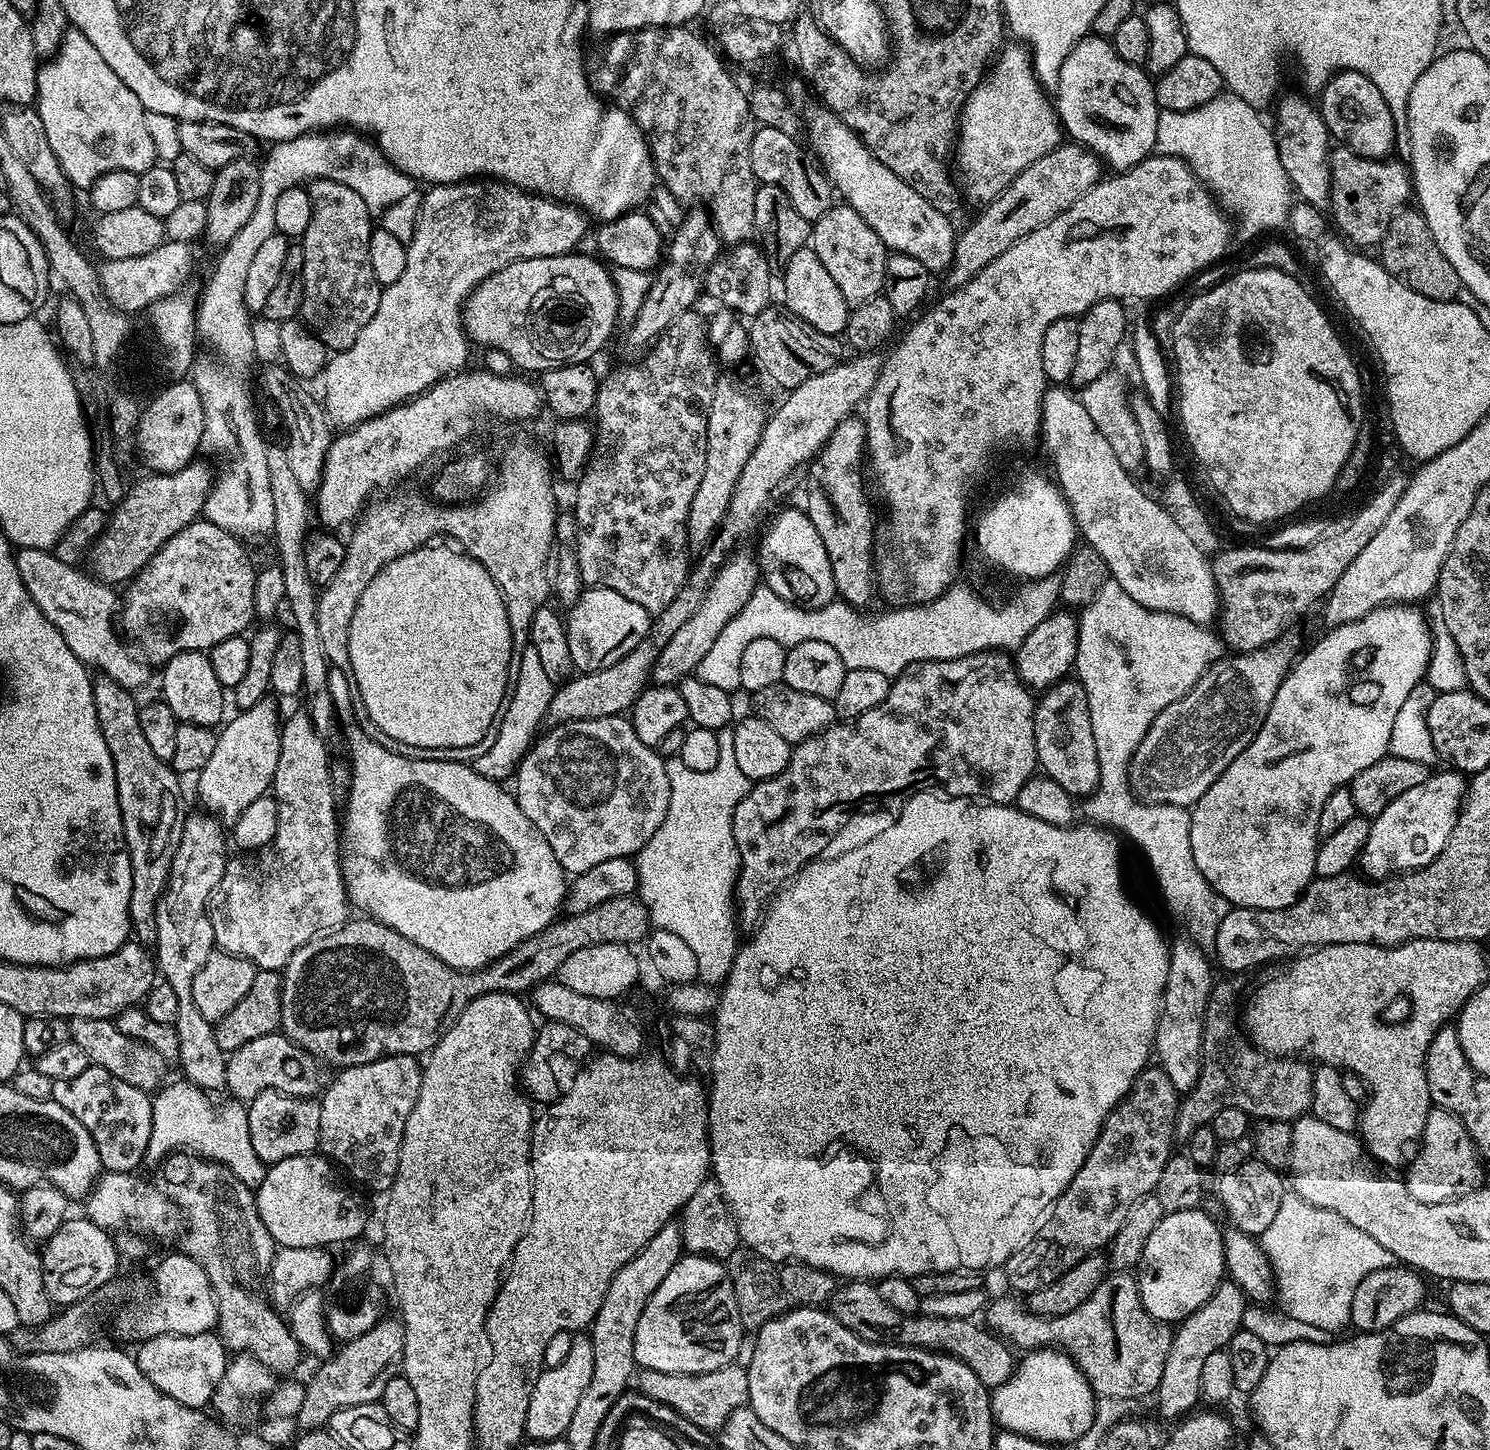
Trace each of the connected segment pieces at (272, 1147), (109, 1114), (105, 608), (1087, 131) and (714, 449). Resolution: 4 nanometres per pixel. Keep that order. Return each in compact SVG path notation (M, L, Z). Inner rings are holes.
M266 1090L247 1101L248 1125L250 1126L250 1142L254 1145L254 1154L265 1166L282 1162L286 1158L306 1156L317 1151L320 1143L320 1102L319 1099L306 1096L287 1096L274 1090Z
M89 1066L75 1078L54 1080L52 1099L86 1126L86 1134L98 1148L103 1171L135 1173L139 1169L136 1167L145 1159L152 1129L152 1096L145 1089L114 1078L110 1070Z
M22 548L15 553L18 574L38 610L66 638L66 646L89 669L109 676L118 686L137 690L148 680L149 665L143 659L132 656L132 652L116 637L112 619L116 616L116 596L109 585L103 584L87 571L62 562L55 551L46 548Z
M1089 34L1078 41L1066 54L1058 82L1054 89L1054 107L1063 131L1068 132L1075 143L1093 152L1101 162L1112 167L1113 173L1119 174L1143 162L1153 155L1158 134L1158 118L1162 109L1156 105L1156 90L1151 75L1141 65L1125 62L1118 58L1111 39Z
M724 374L717 375L714 398L710 402L706 422L706 470L702 470L702 482L698 482L694 502L690 502L689 553L703 553L723 523L730 498L734 494L734 486L738 486L738 478L742 474L742 466L746 466L762 434L765 419L766 408L764 412L759 398L742 381Z

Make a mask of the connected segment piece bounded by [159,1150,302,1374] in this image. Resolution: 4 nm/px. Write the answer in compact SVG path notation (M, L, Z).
M183 1150L164 1157L159 1168L161 1180L159 1183L163 1192L179 1208L186 1230L188 1226L182 1250L202 1266L214 1290L218 1306L215 1331L224 1347L229 1353L254 1357L258 1362L262 1362L262 1366L266 1366L274 1373L294 1371L300 1364L300 1356L302 1357L300 1343L294 1338L292 1329L288 1327L287 1319L281 1313L279 1316L260 1297L260 1280L262 1284L262 1278L267 1277L268 1267L272 1265L278 1245L258 1214L255 1191L247 1188L224 1164L218 1164L215 1160L205 1160L202 1156Z

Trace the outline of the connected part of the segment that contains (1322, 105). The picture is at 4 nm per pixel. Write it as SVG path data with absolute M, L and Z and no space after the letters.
M1338 72L1331 76L1328 84L1318 93L1320 117L1328 127L1331 139L1349 148L1359 156L1369 156L1371 160L1388 158L1393 155L1398 129L1386 106L1386 98L1378 91L1378 86L1357 72Z

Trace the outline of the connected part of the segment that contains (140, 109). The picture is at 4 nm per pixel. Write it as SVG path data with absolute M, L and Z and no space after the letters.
M75 26L69 27L65 32L59 51L39 65L34 107L42 118L42 126L46 126L50 150L54 150L73 189L91 188L98 177L110 170L128 168L139 174L150 170L157 163L154 141L146 131L146 110L142 102L134 90L130 90L130 86L126 86L126 82L122 82L122 78L110 70L106 58L98 54L94 42L90 42L90 38L86 38L86 34L82 34Z

